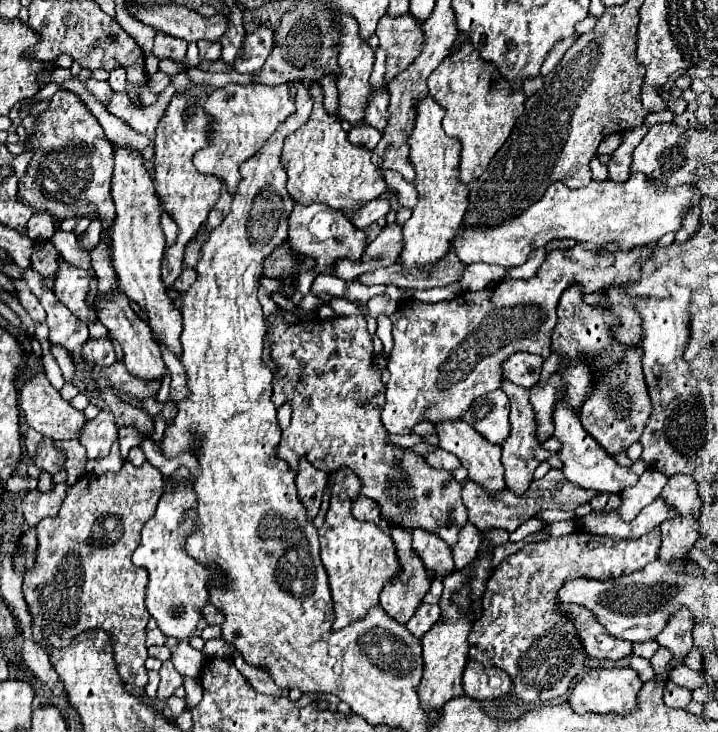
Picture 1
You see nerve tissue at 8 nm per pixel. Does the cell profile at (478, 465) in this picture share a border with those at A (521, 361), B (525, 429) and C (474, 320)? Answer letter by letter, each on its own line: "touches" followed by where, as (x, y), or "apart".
A: apart
B: touches (503, 467)
C: touches (447, 421)

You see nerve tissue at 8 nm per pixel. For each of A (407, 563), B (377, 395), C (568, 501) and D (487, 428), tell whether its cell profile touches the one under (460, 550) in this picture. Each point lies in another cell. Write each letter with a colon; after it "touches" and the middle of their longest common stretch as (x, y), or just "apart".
A: apart
B: touches (458, 536)
C: touches (476, 527)
D: apart

